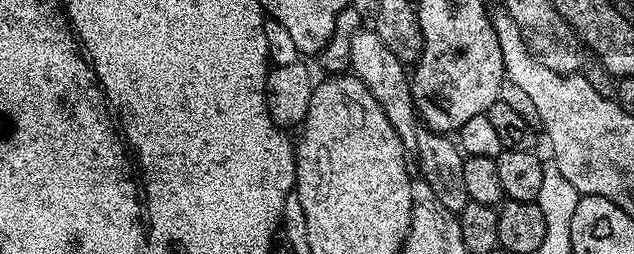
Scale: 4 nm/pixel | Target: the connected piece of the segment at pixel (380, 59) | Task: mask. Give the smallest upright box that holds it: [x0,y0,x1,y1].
[349,29,420,149]

